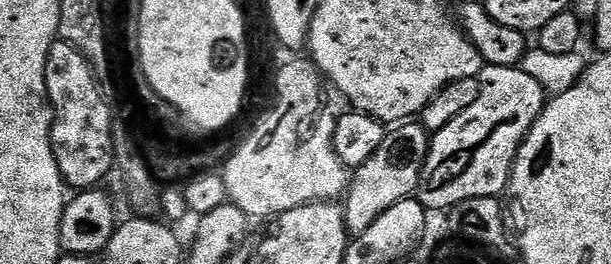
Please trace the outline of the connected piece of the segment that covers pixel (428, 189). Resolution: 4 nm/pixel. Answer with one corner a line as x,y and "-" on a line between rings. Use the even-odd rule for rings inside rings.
483,66
480,82
482,88
480,97
476,97
476,102
469,109
464,109
460,117
448,121
444,129
433,132
416,192
418,202
431,212
449,212
456,204
468,201
472,197
501,196
503,194
501,191
505,192
510,186
514,159
518,156
522,142
525,141
528,132
534,128
534,122
542,116
542,108
548,102
546,90
542,88
540,81
528,77
528,73
524,73
521,66

